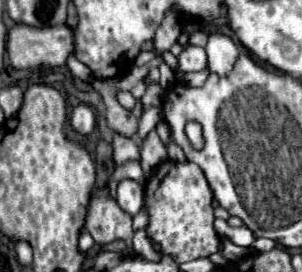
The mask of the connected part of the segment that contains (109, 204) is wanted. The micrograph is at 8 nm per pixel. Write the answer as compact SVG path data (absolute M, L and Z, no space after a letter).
M101 187L93 195L91 205L89 205L89 213L87 213L85 229L91 233L95 243L105 245L105 243L123 239L126 243L126 252L133 253L131 215L127 215L117 205L117 201L109 195L109 187Z

